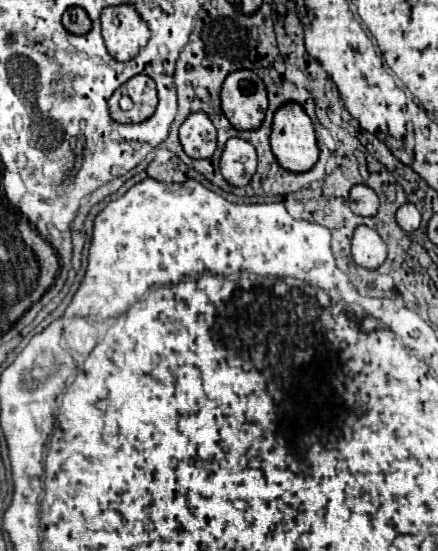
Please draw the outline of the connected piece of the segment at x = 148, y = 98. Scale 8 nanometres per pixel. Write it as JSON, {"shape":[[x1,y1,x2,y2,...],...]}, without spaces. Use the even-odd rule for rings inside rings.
{"shape":[[136,75,114,91,114,95,108,101,108,109,110,109,110,117,118,123,142,123,154,115,156,103,158,99,156,99,154,81,146,75],[124,95,134,101,134,107,130,111,120,111,118,107,118,99]]}

